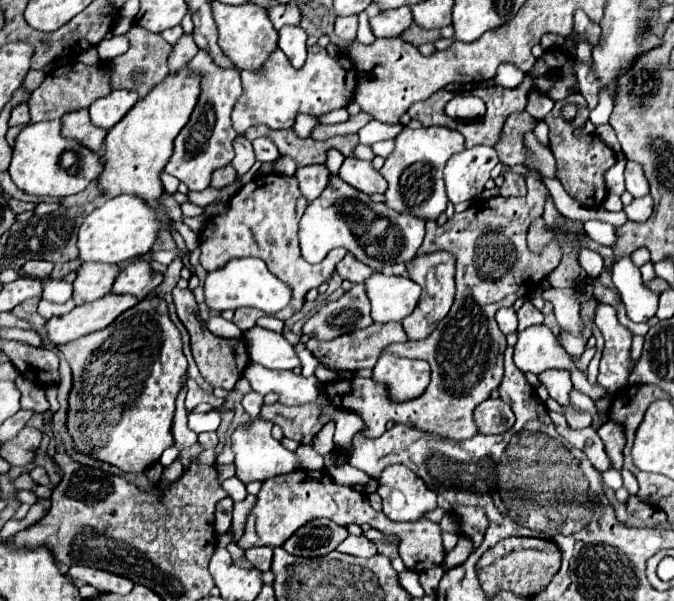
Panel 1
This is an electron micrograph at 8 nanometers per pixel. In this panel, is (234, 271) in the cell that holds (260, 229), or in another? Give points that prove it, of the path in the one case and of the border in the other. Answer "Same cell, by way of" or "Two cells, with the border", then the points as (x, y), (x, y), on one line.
Two cells, with the border (208, 272), (220, 269), (224, 263), (232, 259), (249, 256), (260, 258), (278, 279), (285, 281), (285, 284), (292, 287), (293, 300), (275, 316)

